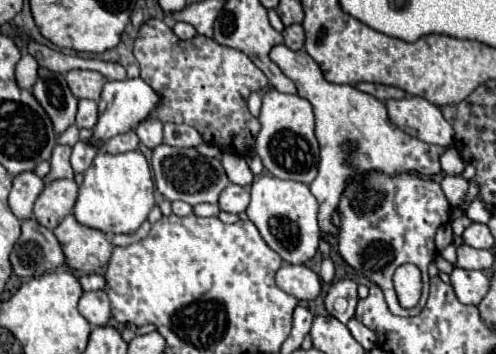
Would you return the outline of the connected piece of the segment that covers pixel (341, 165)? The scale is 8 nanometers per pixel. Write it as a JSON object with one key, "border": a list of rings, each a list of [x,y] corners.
{"border":[[[275,45],[269,57],[289,79],[295,81],[299,91],[297,95],[305,97],[315,109],[315,135],[321,145],[321,161],[319,175],[309,185],[309,189],[319,201],[321,233],[337,235],[339,229],[333,225],[333,213],[349,179],[359,181],[369,169],[379,169],[387,175],[407,171],[419,173],[423,177],[431,177],[441,171],[439,155],[443,147],[427,145],[403,133],[397,125],[389,121],[385,105],[373,95],[363,93],[353,85],[337,85],[327,81],[319,63],[305,49],[291,51],[285,45]]]}

